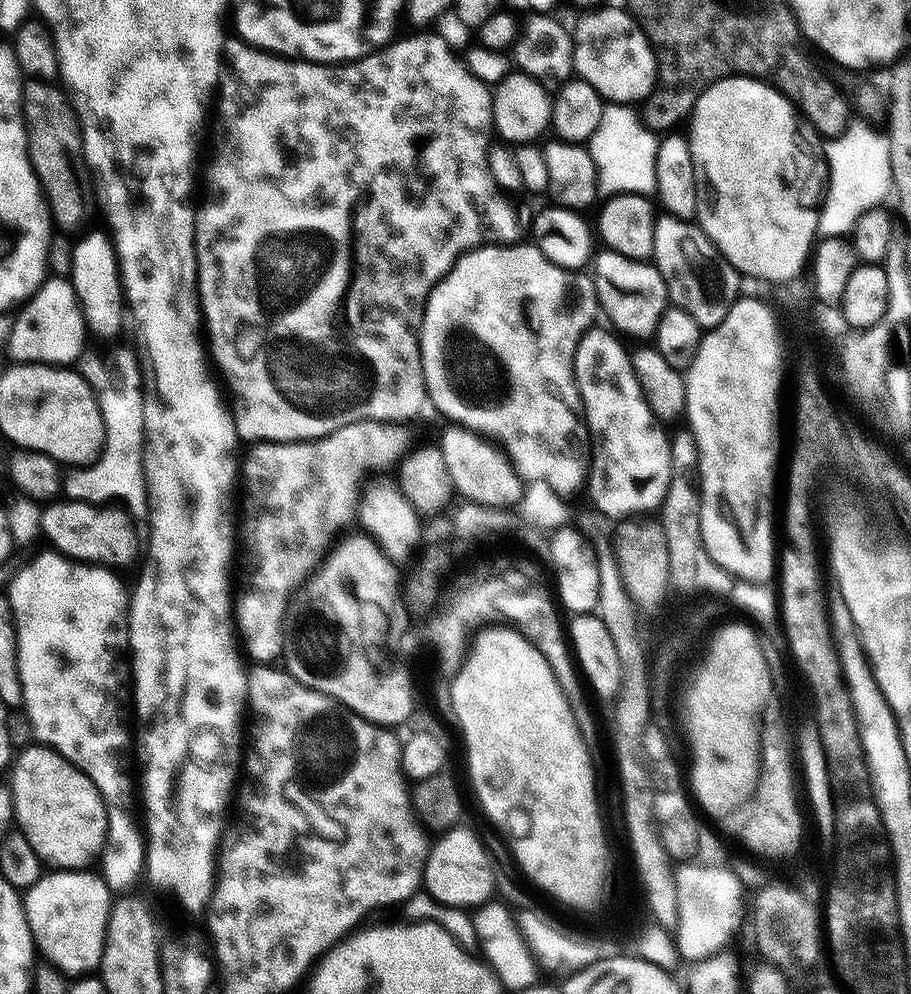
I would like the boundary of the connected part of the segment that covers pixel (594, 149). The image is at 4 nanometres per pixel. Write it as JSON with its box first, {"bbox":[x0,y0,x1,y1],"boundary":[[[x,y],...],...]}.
{"bbox":[586,104,657,197],"boundary":[[[612,104],[605,107],[602,122],[594,130],[586,147],[594,158],[596,186],[601,197],[618,196],[622,192],[652,194],[656,191],[656,146],[657,133],[644,125],[631,107]]]}

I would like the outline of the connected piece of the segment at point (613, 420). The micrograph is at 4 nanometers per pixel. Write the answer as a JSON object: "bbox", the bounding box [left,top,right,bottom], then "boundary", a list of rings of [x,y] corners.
{"bbox":[576,326,674,518],"boundary":[[[600,326],[593,327],[591,330],[585,332],[580,340],[580,345],[576,347],[576,385],[580,391],[580,402],[584,410],[584,423],[588,425],[588,434],[590,437],[590,467],[586,477],[586,492],[592,495],[590,504],[602,513],[613,518],[632,518],[637,515],[635,512],[655,513],[660,505],[663,504],[664,496],[668,493],[668,484],[672,480],[674,463],[672,464],[672,448],[668,445],[667,434],[664,433],[665,425],[657,420],[656,415],[650,410],[650,406],[646,406],[646,398],[640,389],[636,372],[632,369],[632,357],[629,349],[624,349],[615,340],[617,337],[611,331],[608,332],[603,332]]]}

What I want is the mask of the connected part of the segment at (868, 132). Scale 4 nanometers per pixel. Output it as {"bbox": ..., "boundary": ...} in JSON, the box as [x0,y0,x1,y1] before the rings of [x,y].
{"bbox":[820,123,892,237],"boundary":[[[849,123],[839,136],[829,139],[823,145],[822,156],[826,161],[826,191],[820,208],[821,237],[847,237],[862,214],[871,208],[879,208],[890,196],[892,167],[888,153],[888,141],[868,124]]]}

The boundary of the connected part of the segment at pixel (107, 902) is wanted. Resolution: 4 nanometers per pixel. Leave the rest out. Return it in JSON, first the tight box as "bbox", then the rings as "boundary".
{"bbox":[22,870,113,978],"boundary":[[[52,870],[49,873],[49,876],[48,873],[41,875],[40,880],[27,888],[22,896],[26,922],[30,926],[35,951],[39,955],[41,952],[44,955],[41,957],[47,963],[53,968],[59,968],[69,977],[76,978],[81,974],[95,973],[100,967],[113,893],[106,886],[103,876],[92,870]]]}

